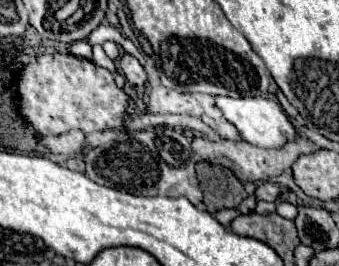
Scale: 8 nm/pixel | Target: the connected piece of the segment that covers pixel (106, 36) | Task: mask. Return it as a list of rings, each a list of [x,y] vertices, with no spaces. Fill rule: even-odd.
[[[102,22],[88,38],[86,38],[86,42],[90,44],[90,46],[94,46],[94,44],[102,44],[102,42],[106,42],[106,40],[112,40],[112,42],[116,42],[116,44],[120,44],[126,52],[130,52],[132,56],[136,56],[136,58],[140,61],[140,63],[144,66],[146,63],[144,54],[130,42],[130,40],[126,40],[116,28],[112,28],[108,22]]]

